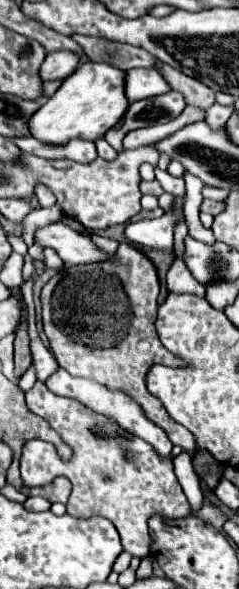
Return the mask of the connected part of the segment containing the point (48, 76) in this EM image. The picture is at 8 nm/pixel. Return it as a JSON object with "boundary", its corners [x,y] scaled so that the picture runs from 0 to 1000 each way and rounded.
{"boundary":[[[226,88],[226,92],[201,92],[184,109],[167,112],[167,132],[184,139],[259,136],[259,132],[293,129],[318,115],[326,115],[326,98],[310,98],[310,92]]]}

